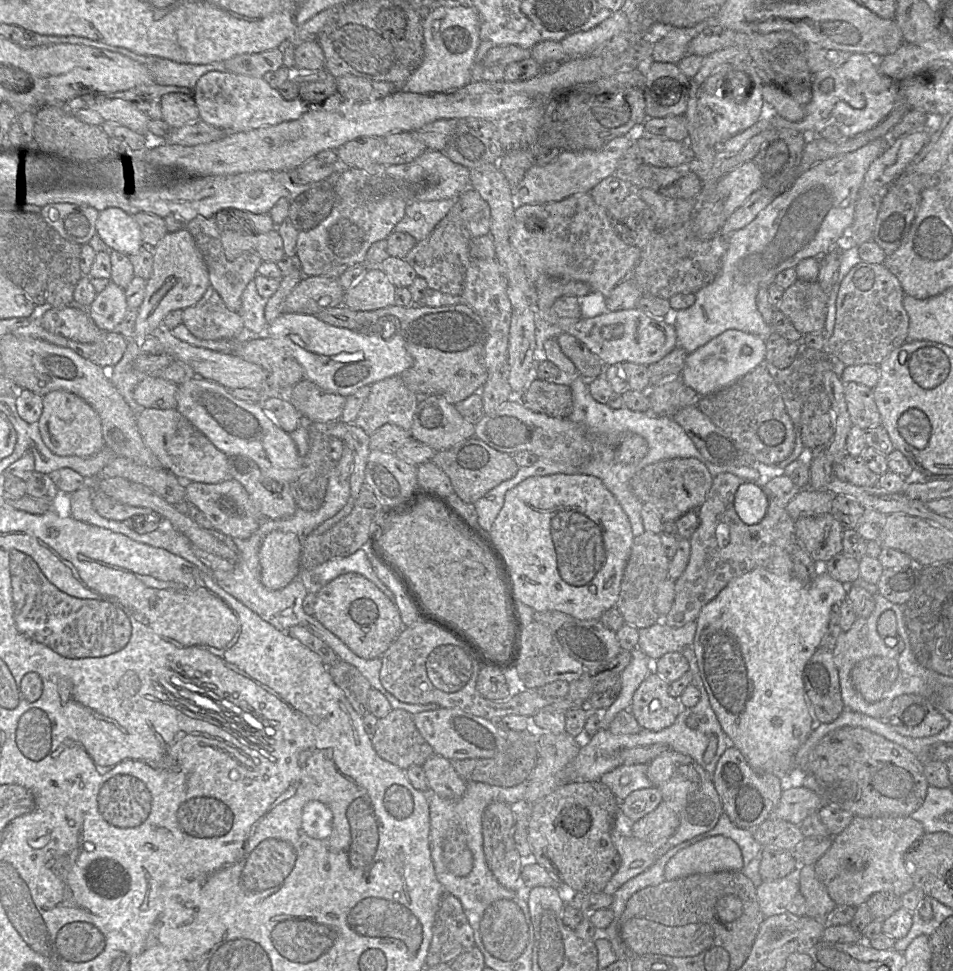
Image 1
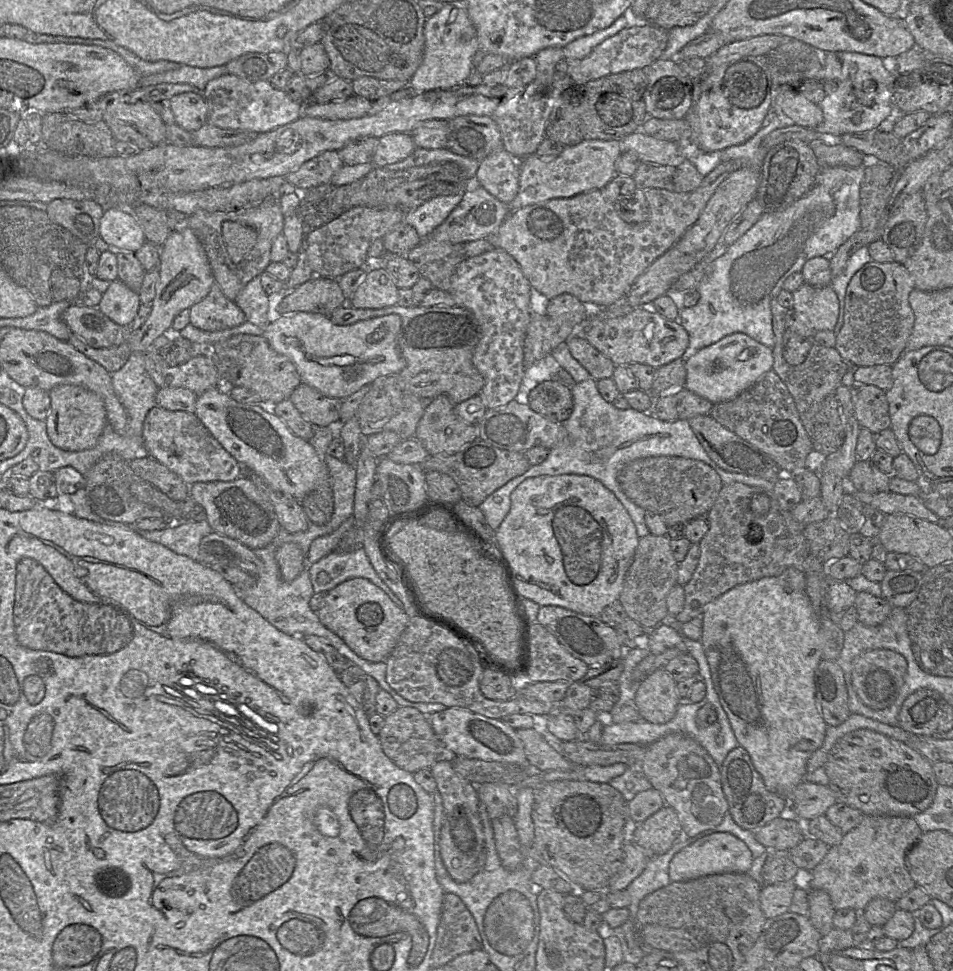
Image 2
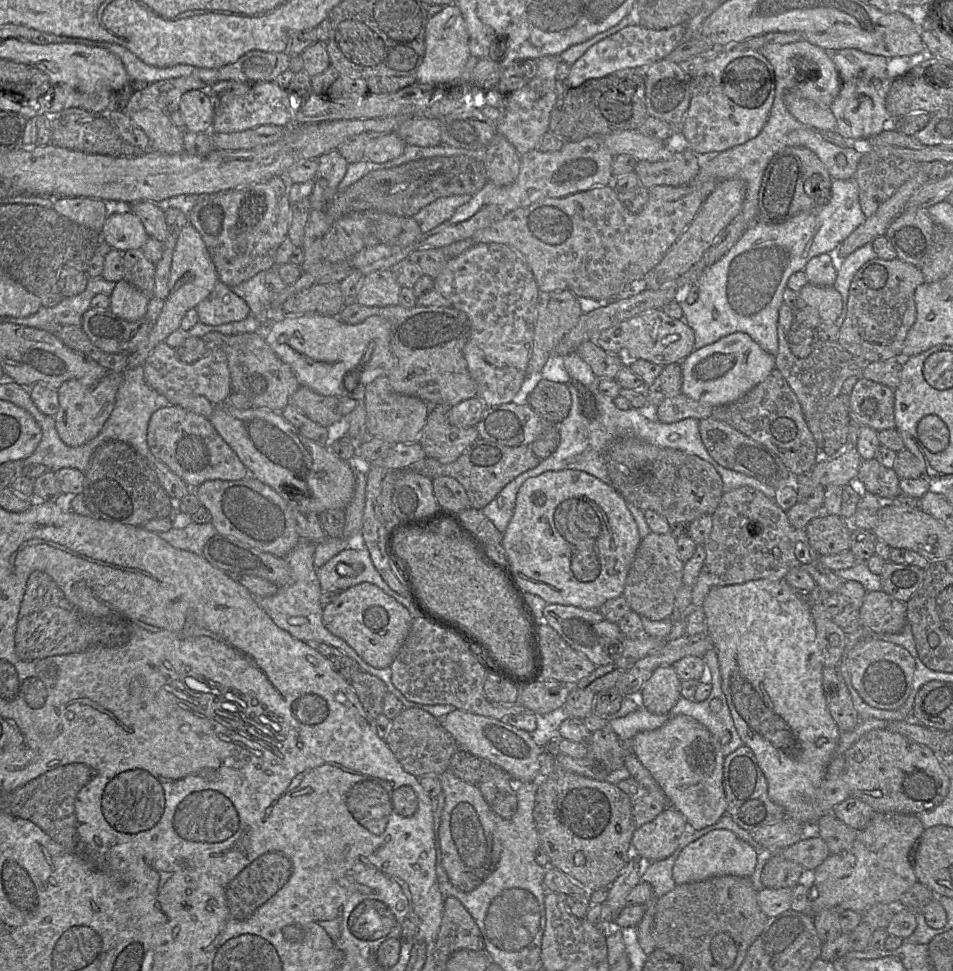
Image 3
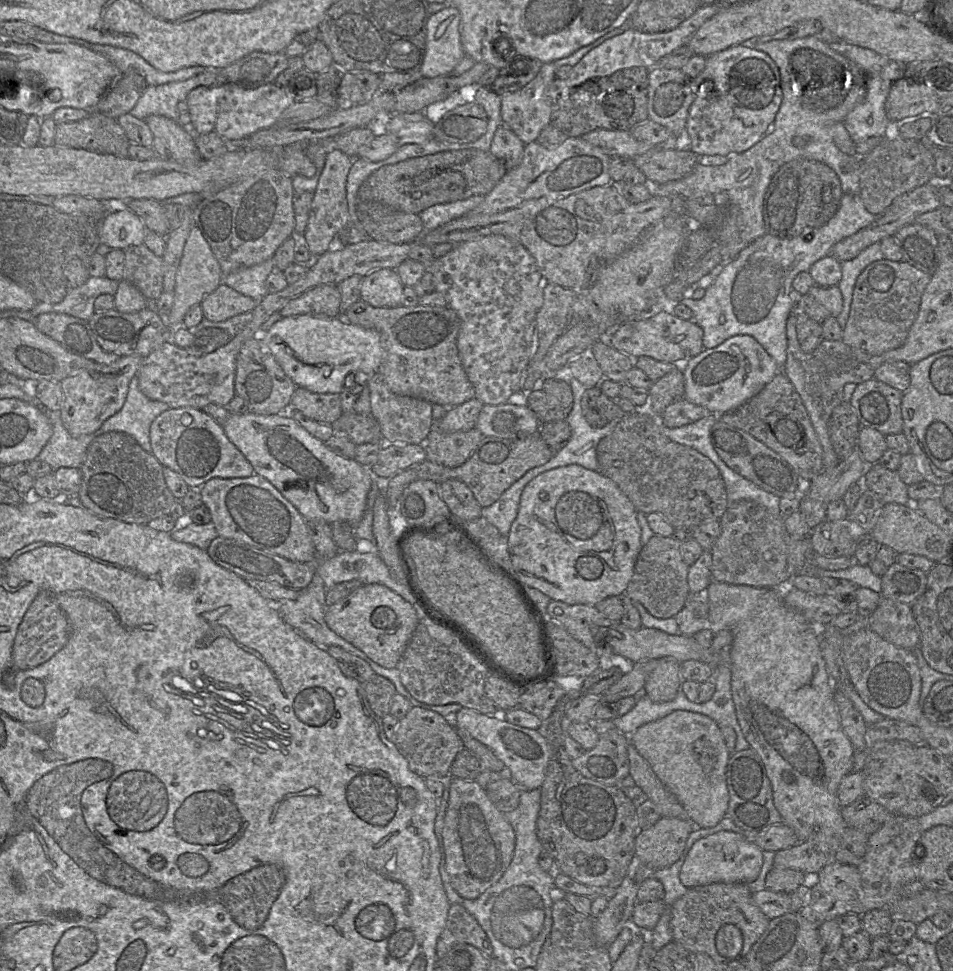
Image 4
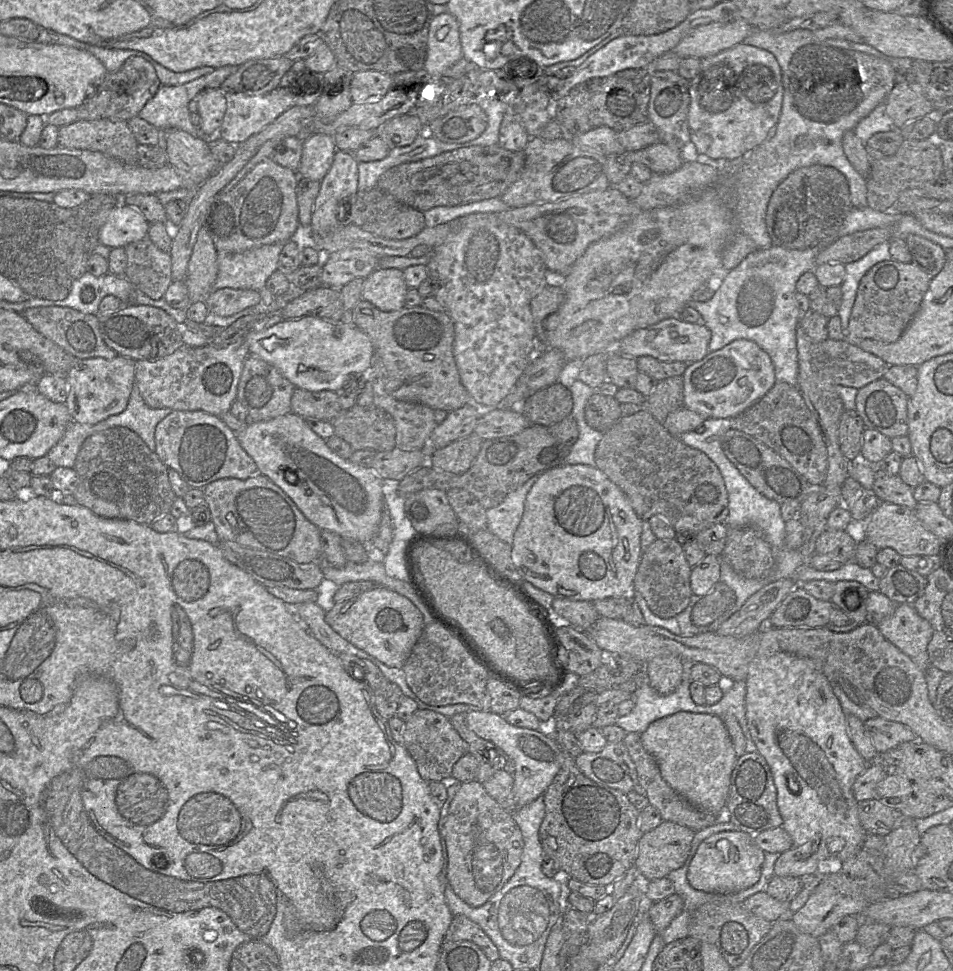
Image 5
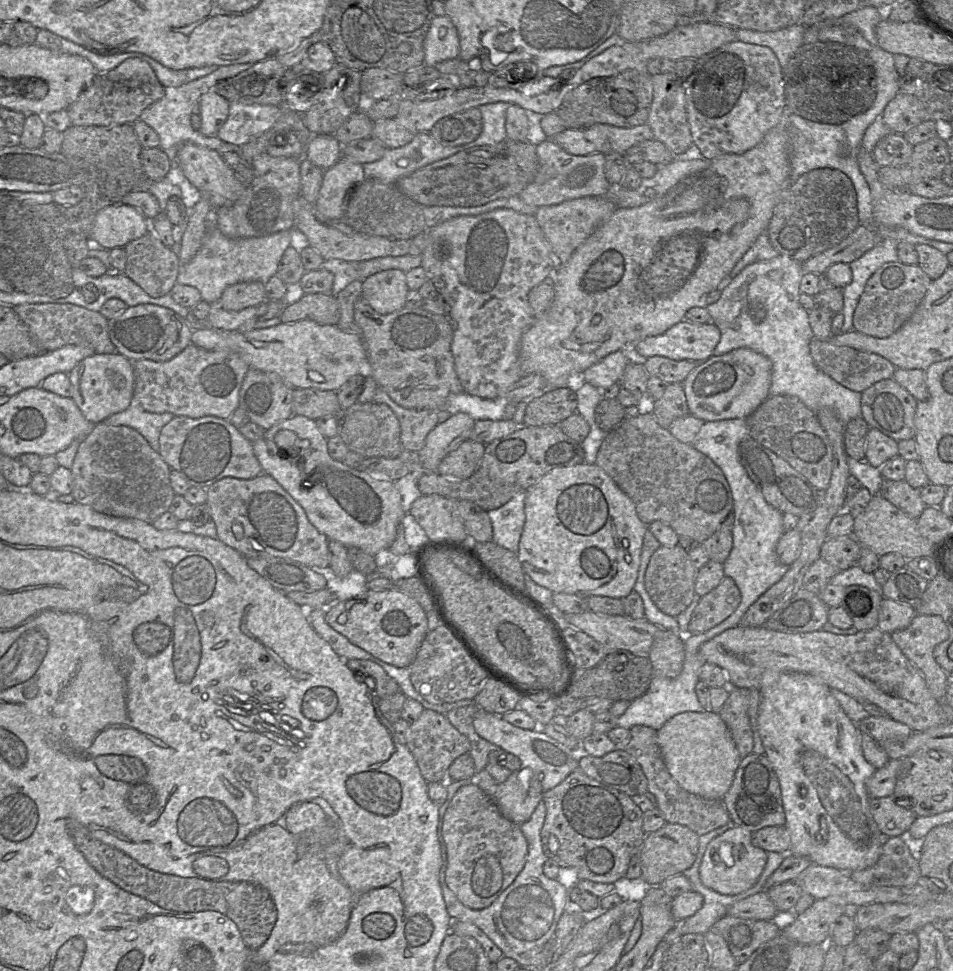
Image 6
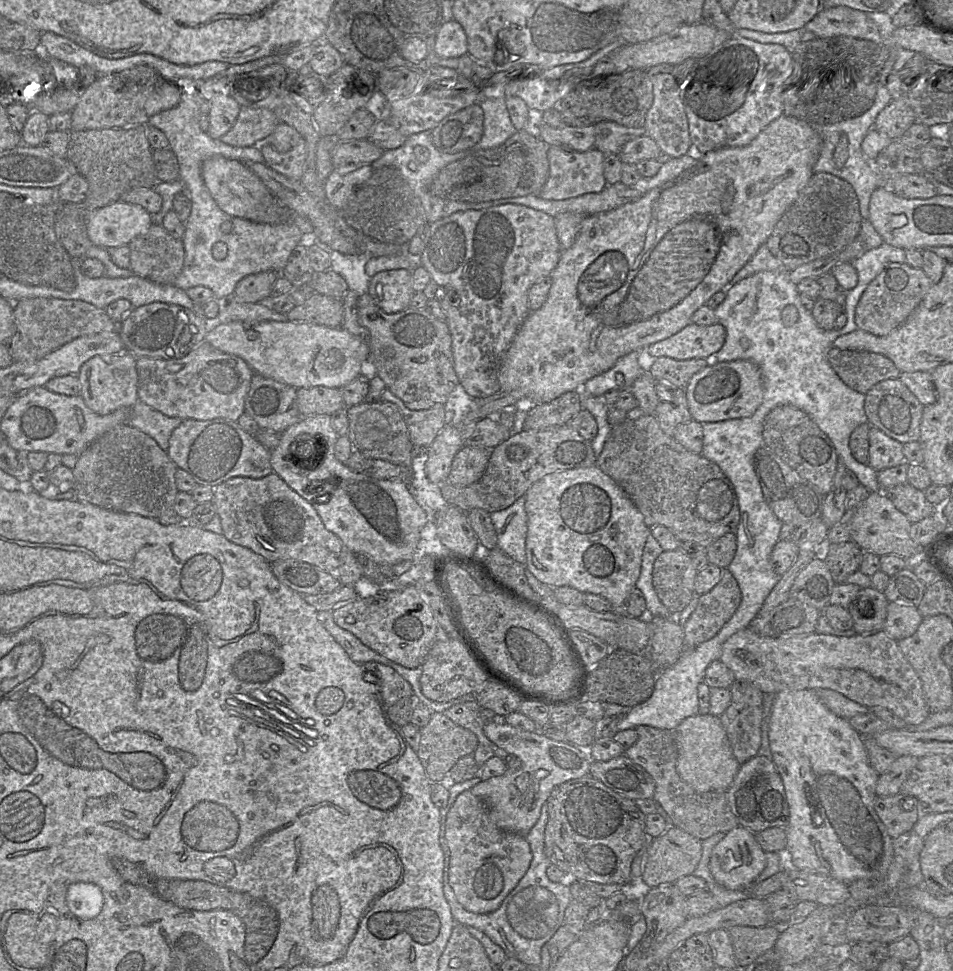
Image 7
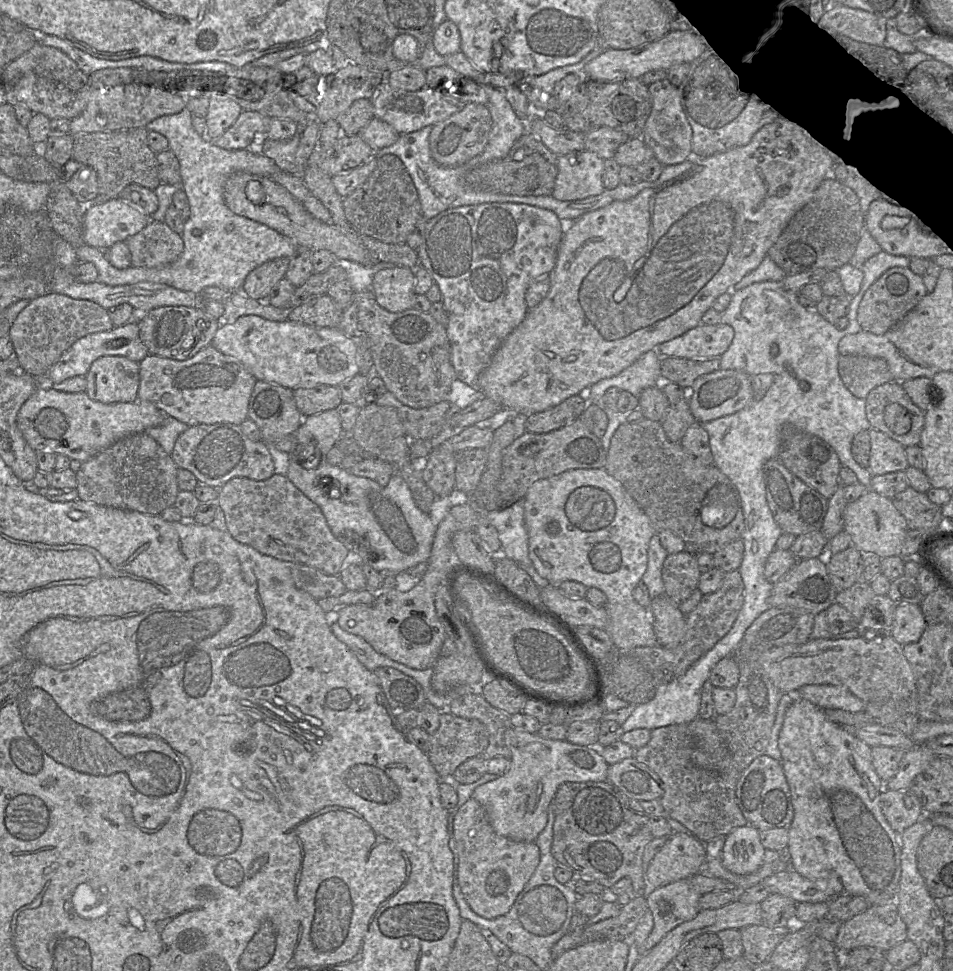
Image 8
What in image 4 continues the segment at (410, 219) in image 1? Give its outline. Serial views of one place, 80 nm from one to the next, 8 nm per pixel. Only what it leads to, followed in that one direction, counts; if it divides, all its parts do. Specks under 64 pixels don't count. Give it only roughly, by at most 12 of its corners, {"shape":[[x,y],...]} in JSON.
{"shape":[[484,196],[433,205],[421,213],[432,231],[476,209]]}

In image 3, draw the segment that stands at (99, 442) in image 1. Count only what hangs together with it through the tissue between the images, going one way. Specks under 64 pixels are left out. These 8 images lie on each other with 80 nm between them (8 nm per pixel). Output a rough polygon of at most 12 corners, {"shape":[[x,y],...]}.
{"shape":[[123,373],[71,379],[53,416],[70,447],[92,440],[112,413]]}

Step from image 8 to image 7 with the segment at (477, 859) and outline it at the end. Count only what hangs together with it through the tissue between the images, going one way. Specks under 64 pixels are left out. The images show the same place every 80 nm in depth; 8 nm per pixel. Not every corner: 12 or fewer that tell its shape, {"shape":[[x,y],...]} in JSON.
{"shape":[[470,789],[446,815],[449,885],[476,914],[498,909],[533,857]]}

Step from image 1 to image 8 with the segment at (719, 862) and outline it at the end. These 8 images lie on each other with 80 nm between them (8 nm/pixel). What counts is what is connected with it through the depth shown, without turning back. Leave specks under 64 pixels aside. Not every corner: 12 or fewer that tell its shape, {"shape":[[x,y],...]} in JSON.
{"shape":[[738,827],[726,836],[722,864],[748,875],[764,863],[757,828]]}

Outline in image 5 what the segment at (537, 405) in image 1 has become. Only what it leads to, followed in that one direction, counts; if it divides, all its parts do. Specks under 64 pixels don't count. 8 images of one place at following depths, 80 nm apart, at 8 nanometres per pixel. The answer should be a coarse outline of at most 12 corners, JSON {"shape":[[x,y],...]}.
{"shape":[[556,381],[521,404],[530,425],[570,416],[569,388]]}

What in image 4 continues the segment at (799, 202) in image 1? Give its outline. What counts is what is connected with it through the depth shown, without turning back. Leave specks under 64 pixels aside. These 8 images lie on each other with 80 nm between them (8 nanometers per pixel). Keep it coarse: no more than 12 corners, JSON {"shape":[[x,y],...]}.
{"shape":[[860,194],[811,235],[766,233],[682,298],[704,348],[751,335],[781,371],[795,276],[877,216]]}

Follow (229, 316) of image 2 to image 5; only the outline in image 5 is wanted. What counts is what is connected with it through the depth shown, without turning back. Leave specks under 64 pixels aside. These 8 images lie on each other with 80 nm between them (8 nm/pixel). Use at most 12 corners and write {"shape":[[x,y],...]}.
{"shape":[[212,290],[210,313],[228,317],[257,305],[257,290]]}

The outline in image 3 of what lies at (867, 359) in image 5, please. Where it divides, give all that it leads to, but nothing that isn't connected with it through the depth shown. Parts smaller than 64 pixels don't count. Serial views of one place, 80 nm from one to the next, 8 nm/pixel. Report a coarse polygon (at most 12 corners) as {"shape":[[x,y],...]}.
{"shape":[[783,304],[775,369],[797,396],[820,451],[820,420],[869,363],[837,341],[797,358],[788,343],[794,310]]}

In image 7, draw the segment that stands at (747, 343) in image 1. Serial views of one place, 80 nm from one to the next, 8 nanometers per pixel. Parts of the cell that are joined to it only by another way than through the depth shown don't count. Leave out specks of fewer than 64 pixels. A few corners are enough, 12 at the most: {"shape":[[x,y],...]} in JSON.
{"shape":[[718,362],[685,387],[692,419],[745,418],[763,400],[759,367]]}

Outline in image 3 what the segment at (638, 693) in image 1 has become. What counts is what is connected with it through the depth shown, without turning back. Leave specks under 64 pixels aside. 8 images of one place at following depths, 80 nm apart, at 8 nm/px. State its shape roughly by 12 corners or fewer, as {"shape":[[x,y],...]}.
{"shape":[[673,665],[657,668],[640,690],[641,706],[668,713],[681,696]]}

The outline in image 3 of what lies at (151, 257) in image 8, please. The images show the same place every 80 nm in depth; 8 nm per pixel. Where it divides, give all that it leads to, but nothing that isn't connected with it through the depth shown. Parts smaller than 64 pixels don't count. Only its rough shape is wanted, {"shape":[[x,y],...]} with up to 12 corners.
{"shape":[[142,249],[123,252],[124,280],[148,299],[155,264]]}

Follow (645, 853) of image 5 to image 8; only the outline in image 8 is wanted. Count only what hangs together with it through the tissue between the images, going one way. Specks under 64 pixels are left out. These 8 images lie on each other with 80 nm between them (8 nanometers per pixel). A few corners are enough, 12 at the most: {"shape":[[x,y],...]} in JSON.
{"shape":[[673,832],[649,863],[658,888],[699,872],[705,843]]}

